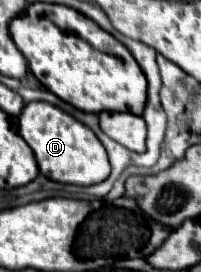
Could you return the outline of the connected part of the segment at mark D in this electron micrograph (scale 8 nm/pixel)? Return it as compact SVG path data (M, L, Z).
M27 103L19 115L19 133L31 147L39 171L53 181L69 185L97 185L109 177L111 167L107 151L97 135L87 125L51 103Z

